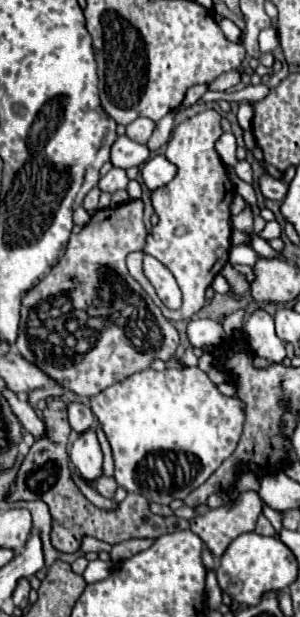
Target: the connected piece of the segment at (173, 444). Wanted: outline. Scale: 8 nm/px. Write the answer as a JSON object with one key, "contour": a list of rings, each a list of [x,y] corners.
{"contour":[[[198,367],[164,371],[146,369],[134,373],[94,395],[90,399],[90,409],[112,447],[116,483],[126,491],[140,493],[148,501],[160,505],[186,499],[194,489],[198,489],[220,467],[220,463],[234,453],[244,425],[242,401],[222,395]]]}

